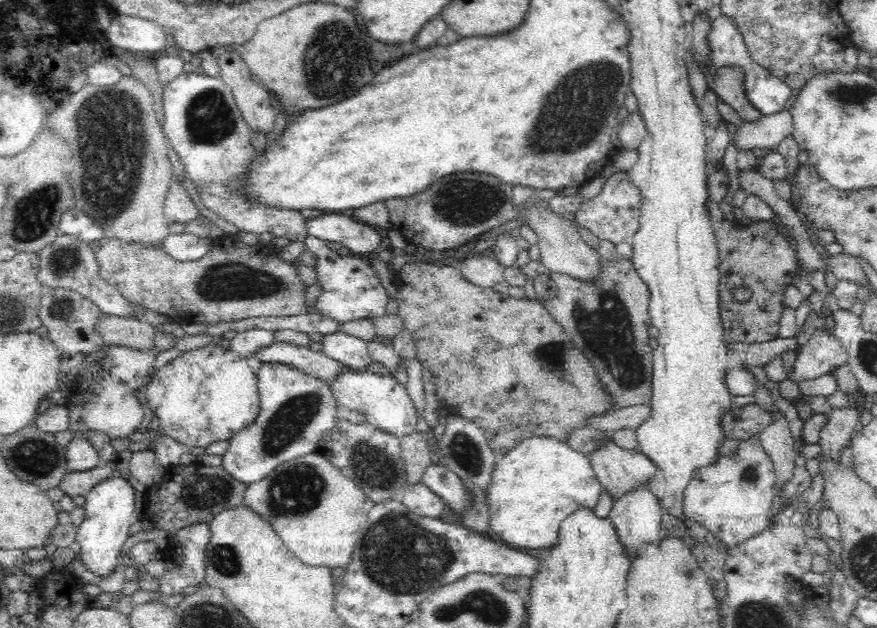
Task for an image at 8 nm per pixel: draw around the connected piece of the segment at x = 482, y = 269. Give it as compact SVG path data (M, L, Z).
M483 256L462 258L459 272L466 281L479 287L491 288L495 284L503 284L505 267L494 257Z

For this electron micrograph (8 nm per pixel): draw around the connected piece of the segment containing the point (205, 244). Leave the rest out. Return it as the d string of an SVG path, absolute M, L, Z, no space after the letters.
M169 233L163 241L164 249L178 262L196 261L212 248L211 238L202 238L194 234Z

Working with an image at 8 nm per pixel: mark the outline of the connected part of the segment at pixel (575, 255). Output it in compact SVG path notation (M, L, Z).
M527 201L525 205L521 206L522 208L526 206L528 227L532 228L534 233L538 235L540 262L546 273L564 274L584 283L593 283L596 279L600 279L602 258L592 247L581 240L579 230L572 226L572 222L563 216L553 214L547 208L546 201Z

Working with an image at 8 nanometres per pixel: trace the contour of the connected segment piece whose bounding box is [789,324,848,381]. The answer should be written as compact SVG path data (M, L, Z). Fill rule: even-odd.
M823 324L816 326L809 342L800 348L795 360L790 380L814 380L830 373L836 366L846 365L848 353L833 334L831 329L824 329Z

